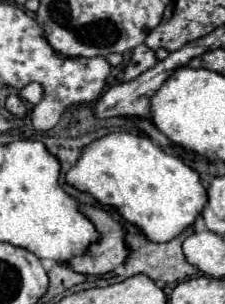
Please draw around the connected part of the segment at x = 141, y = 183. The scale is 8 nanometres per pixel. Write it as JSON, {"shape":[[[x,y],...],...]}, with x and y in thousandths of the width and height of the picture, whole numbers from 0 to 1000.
{"shape":[[[493,434],[440,461],[413,461],[387,487],[369,487],[342,539],[289,572],[289,599],[404,638],[440,671],[502,678],[547,724],[609,743],[671,796],[751,796],[760,783],[796,776],[831,743],[858,737],[867,711],[920,671],[920,632],[858,553],[840,553],[804,520],[724,500],[653,447],[600,447],[573,434]]]}

